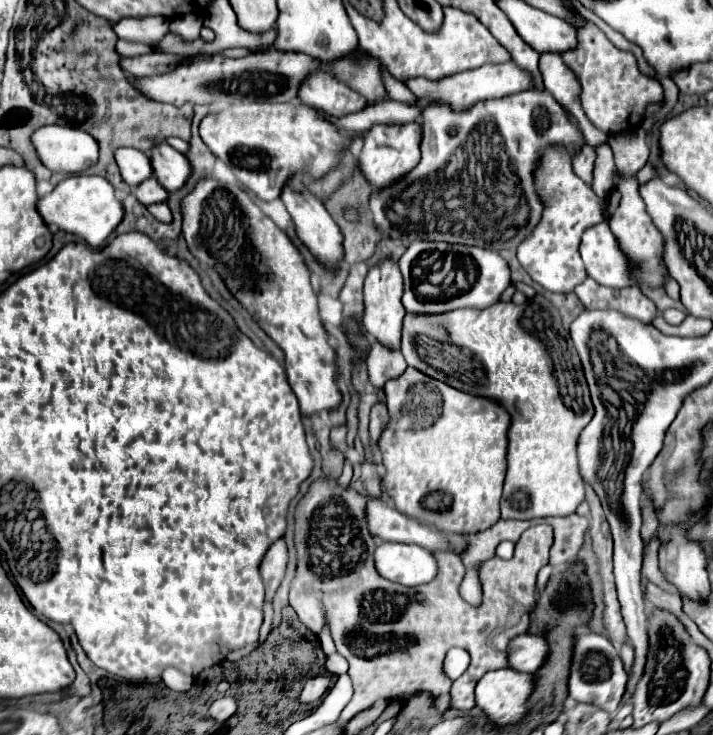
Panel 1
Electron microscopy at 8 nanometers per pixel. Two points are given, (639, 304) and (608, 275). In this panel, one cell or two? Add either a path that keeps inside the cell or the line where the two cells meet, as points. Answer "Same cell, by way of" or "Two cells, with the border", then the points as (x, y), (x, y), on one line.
Two cells, with the border (589, 277), (591, 279), (596, 280), (596, 282), (603, 284), (604, 286), (612, 288), (620, 289), (639, 285)

